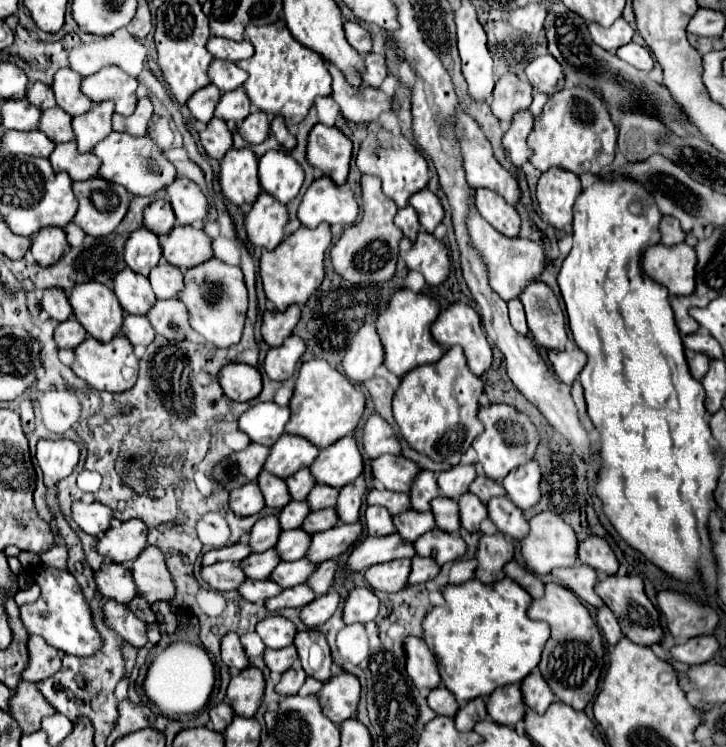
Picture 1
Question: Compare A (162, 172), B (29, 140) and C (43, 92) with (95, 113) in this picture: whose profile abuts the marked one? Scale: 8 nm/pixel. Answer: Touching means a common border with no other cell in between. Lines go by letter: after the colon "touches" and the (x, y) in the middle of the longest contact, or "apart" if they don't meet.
A: touches (102, 139)
B: apart
C: apart

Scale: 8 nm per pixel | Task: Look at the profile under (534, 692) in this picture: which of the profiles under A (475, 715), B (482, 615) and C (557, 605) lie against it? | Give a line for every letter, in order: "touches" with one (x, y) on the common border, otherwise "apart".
A: apart
B: touches (528, 674)
C: touches (546, 683)

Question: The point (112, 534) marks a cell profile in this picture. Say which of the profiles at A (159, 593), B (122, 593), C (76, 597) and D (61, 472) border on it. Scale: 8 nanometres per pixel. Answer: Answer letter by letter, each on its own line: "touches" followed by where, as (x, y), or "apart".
A: touches (137, 555)
B: touches (116, 563)
C: apart
D: apart

